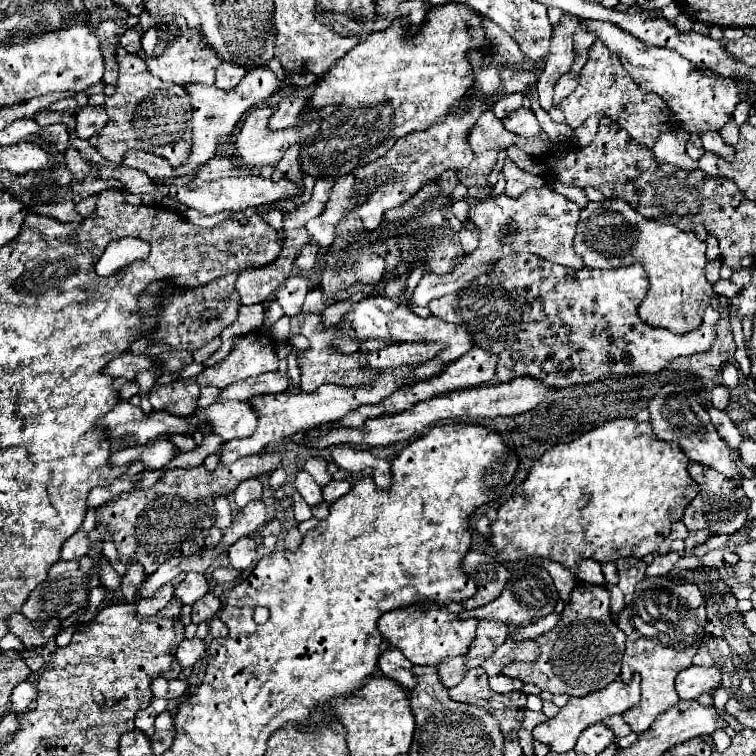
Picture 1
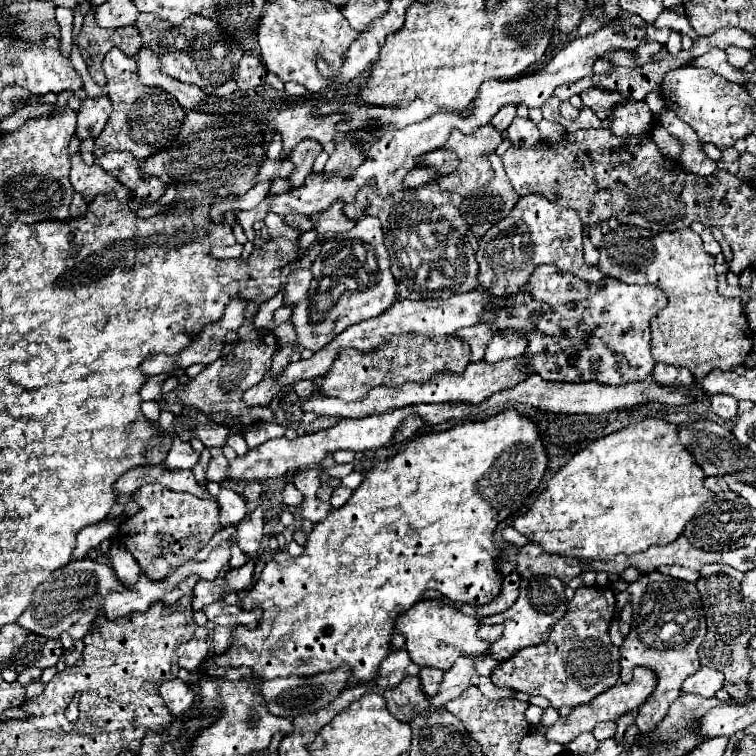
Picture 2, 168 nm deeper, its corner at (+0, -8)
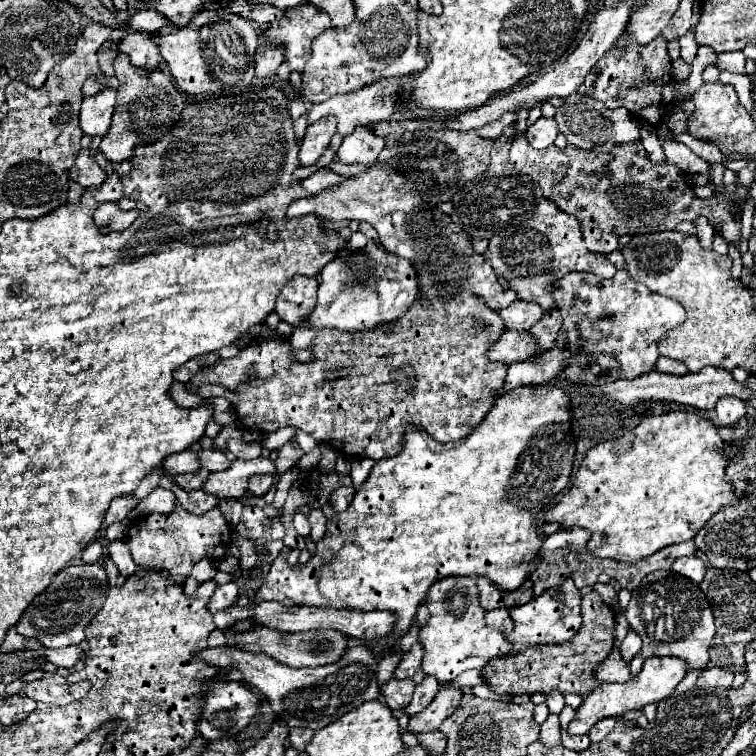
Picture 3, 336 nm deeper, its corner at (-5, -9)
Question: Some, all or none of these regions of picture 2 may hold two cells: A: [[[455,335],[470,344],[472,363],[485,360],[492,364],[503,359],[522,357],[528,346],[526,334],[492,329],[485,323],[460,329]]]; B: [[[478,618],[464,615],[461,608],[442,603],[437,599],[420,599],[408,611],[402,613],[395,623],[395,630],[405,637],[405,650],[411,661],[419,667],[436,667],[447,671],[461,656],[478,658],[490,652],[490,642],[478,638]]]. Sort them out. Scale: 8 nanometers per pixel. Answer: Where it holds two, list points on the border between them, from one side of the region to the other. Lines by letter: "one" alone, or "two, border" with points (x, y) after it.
A: two, border (494, 329), (488, 340), (484, 359)
B: one

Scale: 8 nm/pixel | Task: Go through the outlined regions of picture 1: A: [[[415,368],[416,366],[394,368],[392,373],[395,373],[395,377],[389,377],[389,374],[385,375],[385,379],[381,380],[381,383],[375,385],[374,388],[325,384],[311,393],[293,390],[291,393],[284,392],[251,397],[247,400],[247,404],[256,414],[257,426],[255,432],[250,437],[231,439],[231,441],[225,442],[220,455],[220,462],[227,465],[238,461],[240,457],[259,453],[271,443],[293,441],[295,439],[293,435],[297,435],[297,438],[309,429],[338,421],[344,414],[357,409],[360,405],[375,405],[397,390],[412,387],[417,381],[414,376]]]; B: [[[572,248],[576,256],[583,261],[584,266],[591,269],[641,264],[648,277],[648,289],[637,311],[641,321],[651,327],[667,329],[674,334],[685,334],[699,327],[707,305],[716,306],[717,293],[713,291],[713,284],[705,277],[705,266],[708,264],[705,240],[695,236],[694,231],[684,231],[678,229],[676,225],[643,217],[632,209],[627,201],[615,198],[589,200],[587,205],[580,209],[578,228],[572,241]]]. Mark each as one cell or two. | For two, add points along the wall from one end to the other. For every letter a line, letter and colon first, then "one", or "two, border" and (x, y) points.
A: one
B: one

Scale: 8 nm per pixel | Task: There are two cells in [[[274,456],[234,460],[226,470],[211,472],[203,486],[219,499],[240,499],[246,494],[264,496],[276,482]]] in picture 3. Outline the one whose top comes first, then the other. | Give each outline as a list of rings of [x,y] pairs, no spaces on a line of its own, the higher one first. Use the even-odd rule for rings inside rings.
[[[259,455],[250,460],[234,460],[228,469],[211,472],[203,489],[219,499],[240,499],[247,494],[249,481],[253,476],[268,474],[276,477],[274,461],[274,456],[266,455]]]
[[[268,474],[255,475],[249,481],[247,494],[256,497],[264,496],[275,482],[276,477],[269,476]]]

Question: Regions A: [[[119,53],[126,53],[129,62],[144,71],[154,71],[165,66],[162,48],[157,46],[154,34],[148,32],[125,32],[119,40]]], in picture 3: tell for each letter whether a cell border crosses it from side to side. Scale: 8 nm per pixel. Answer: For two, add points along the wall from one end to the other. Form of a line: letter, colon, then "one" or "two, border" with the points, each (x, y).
A: one

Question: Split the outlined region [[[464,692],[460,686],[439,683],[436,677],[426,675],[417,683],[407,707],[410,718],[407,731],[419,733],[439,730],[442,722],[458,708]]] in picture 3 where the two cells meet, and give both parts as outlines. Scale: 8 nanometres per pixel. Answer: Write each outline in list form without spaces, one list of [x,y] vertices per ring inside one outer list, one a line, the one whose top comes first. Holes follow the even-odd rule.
[[[426,675],[422,682],[417,683],[412,699],[408,703],[407,715],[409,717],[415,716],[428,707],[438,693],[439,685],[438,679],[431,675]]]
[[[441,683],[432,703],[410,718],[407,731],[418,735],[439,730],[442,722],[456,711],[463,697],[460,686]]]

